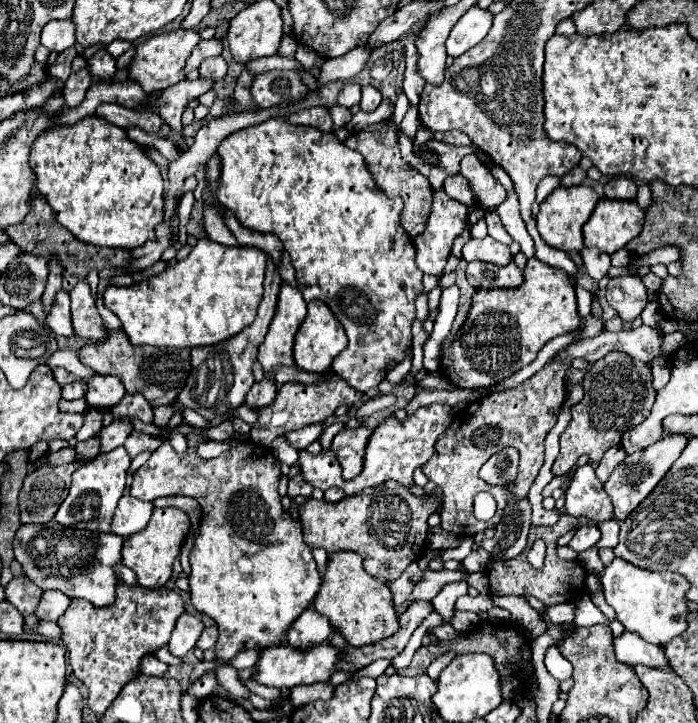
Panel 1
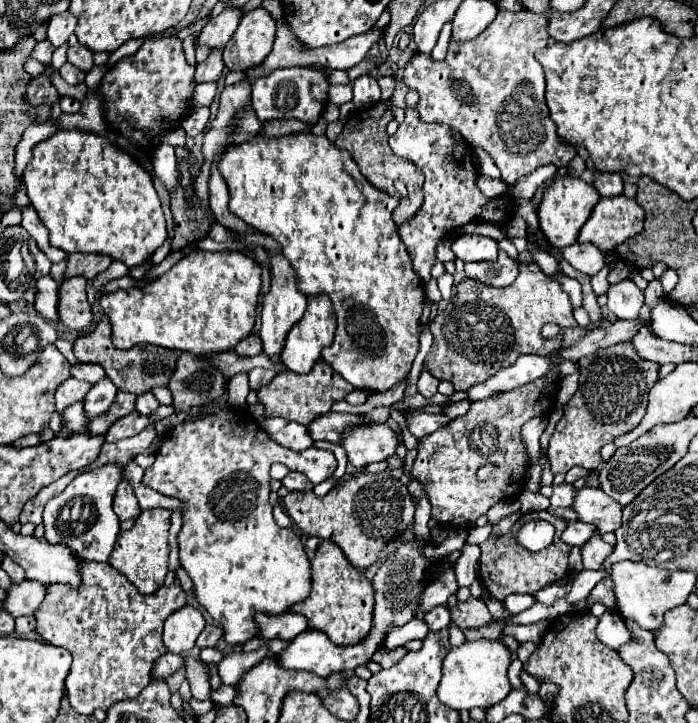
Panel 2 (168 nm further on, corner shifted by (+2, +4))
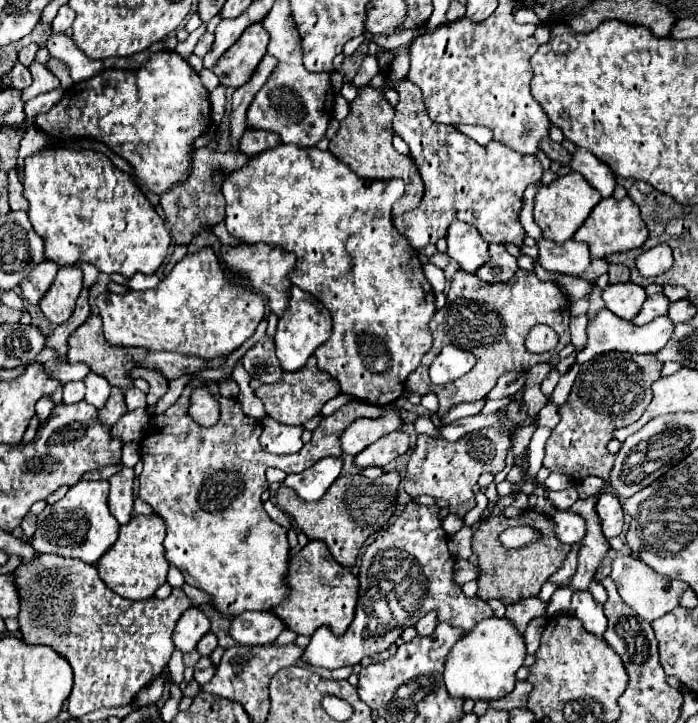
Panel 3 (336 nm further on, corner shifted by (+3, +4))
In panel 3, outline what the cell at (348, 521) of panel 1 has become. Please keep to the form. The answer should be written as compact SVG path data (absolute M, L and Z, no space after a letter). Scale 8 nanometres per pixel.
M356 472L334 480L326 494L316 502L306 502L292 488L282 486L276 494L276 504L282 512L294 518L294 522L310 540L326 542L336 562L340 562L346 568L352 568L364 542L372 534L380 532L394 516L398 508L398 484L400 484L398 472L386 472L376 480L370 480L362 472Z

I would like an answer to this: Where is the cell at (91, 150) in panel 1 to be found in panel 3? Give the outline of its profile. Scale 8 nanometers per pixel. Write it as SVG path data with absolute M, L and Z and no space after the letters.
M66 146L40 150L24 160L24 198L30 202L30 222L36 234L44 240L46 260L58 266L72 266L76 262L90 262L106 274L122 274L132 278L136 272L152 274L166 258L170 244L164 220L156 214L154 206L136 186L134 178L118 170L108 156L92 148L74 150Z

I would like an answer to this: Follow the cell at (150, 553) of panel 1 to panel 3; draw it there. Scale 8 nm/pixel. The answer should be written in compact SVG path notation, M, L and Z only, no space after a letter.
M136 514L128 524L120 526L116 544L96 564L106 586L128 600L146 600L154 596L158 586L166 582L166 574L170 568L162 546L164 536L166 536L166 526L158 514L152 516Z

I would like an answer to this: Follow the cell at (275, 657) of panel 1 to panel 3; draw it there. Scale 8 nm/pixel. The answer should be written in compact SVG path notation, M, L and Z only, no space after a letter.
M410 502L404 514L378 536L364 552L360 566L360 598L356 618L344 636L334 636L328 626L320 626L302 654L302 662L318 668L344 668L358 664L364 656L384 652L400 638L404 628L414 626L428 610L438 614L438 622L448 622L470 632L480 620L492 618L494 612L478 596L468 598L452 582L454 558L446 546L448 538L440 526L438 506L420 506Z

